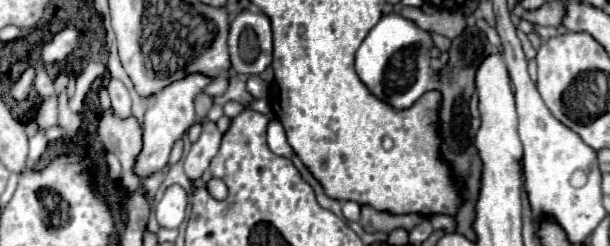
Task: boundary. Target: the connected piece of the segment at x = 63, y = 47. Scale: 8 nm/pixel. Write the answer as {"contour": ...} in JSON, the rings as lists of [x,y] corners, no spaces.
{"contour":[[[71,27],[63,29],[61,33],[57,33],[53,37],[51,43],[45,43],[41,47],[43,61],[45,63],[57,63],[59,67],[63,67],[67,55],[77,47],[77,43],[79,43],[79,33],[75,29],[71,29]]]}

